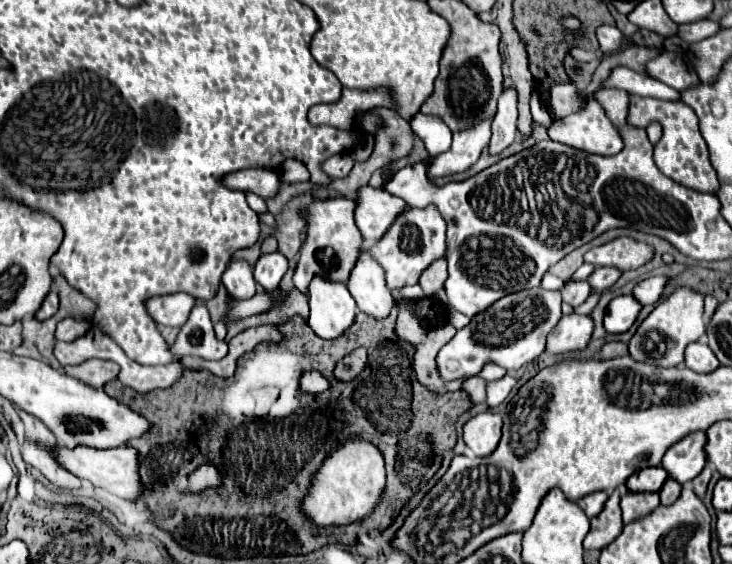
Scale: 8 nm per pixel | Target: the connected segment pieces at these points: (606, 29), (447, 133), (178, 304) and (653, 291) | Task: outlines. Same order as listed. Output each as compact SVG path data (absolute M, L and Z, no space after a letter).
M602 25L596 29L596 37L598 39L600 49L604 53L611 53L617 50L622 50L623 34L618 27L612 25Z
M416 113L410 121L415 135L422 139L429 155L438 155L446 152L452 143L452 132L440 117Z
M172 293L166 297L156 297L146 303L148 313L156 323L168 325L168 327L182 327L190 315L190 309L194 307L194 297L188 293Z
M648 277L632 289L632 295L634 295L634 299L638 299L638 303L652 305L660 299L666 281L668 281L668 277Z

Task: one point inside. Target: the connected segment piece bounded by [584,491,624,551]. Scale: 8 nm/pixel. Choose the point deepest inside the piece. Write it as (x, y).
(607, 526)

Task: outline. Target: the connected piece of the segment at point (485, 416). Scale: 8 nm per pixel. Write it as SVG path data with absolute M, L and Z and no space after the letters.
M486 411L464 425L464 441L476 457L488 457L498 447L502 435L502 417Z

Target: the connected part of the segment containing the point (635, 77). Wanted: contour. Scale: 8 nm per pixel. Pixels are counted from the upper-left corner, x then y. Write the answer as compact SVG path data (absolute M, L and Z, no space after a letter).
M616 67L612 71L612 75L604 81L604 85L624 89L630 95L638 95L638 97L652 97L652 99L666 99L666 101L680 99L680 93L676 89L668 87L666 83L662 83L650 75L636 73L628 67Z

